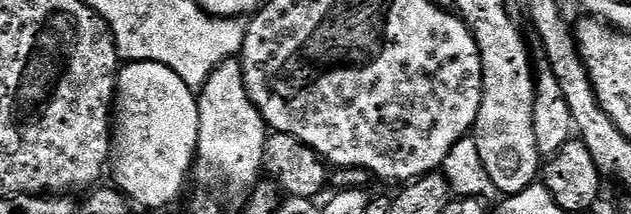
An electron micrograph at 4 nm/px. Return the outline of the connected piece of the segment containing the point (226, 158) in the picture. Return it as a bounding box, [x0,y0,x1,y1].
[195,58,267,190]

